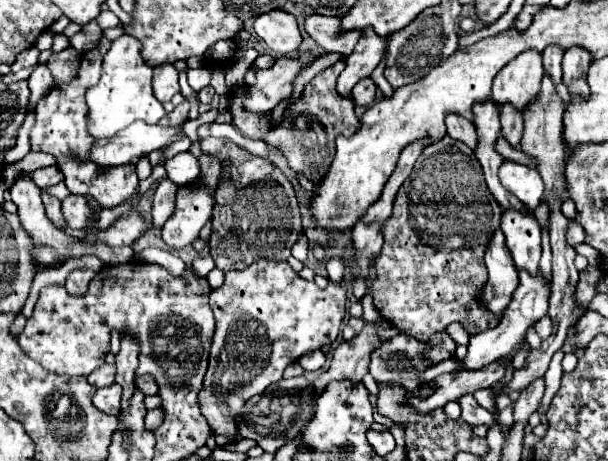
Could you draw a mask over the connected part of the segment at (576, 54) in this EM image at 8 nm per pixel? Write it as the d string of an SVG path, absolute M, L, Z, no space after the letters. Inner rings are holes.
M571 48L571 52L565 52L563 56L563 82L569 88L571 96L579 96L587 100L589 86L585 82L587 68L591 64L591 58L583 52L583 48Z

